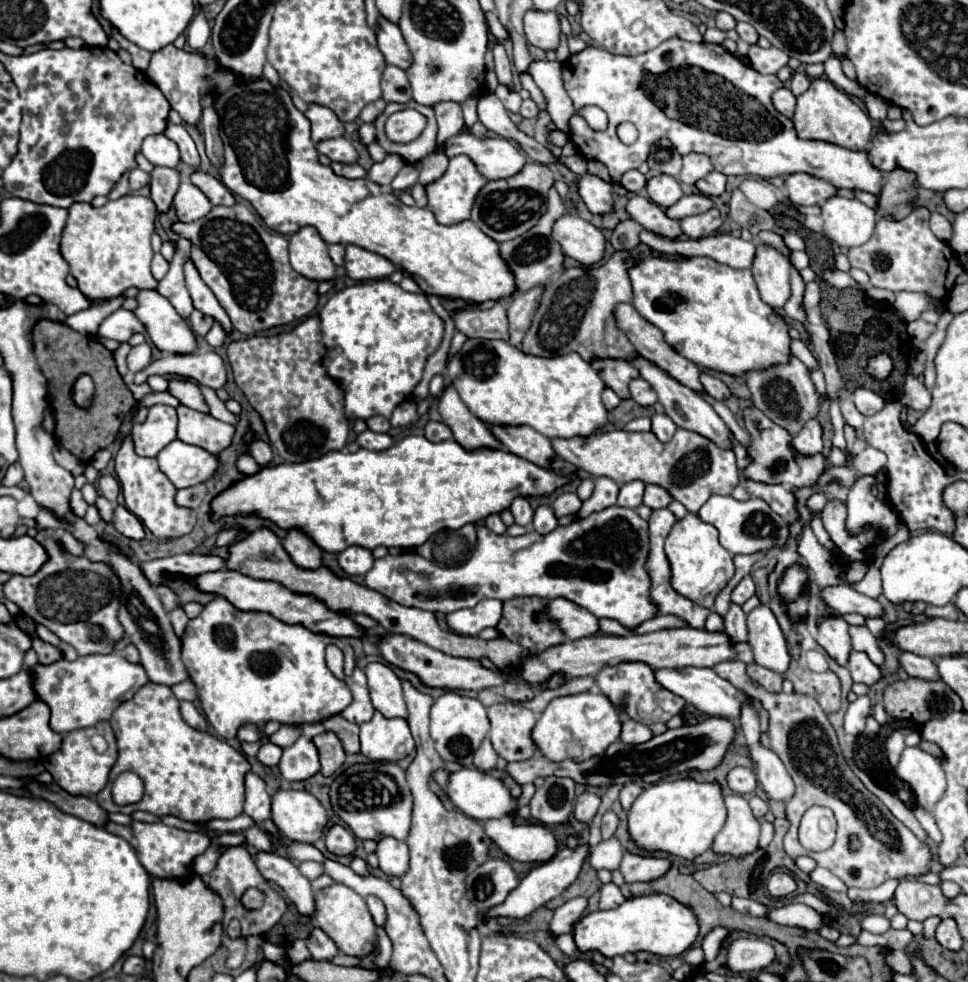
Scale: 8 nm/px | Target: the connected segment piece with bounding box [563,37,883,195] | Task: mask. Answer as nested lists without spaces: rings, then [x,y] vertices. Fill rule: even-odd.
[[[673,37],[661,43],[657,49],[641,55],[613,55],[601,47],[587,47],[581,53],[575,53],[567,61],[563,61],[563,81],[565,91],[571,97],[575,109],[581,109],[583,105],[597,105],[609,117],[609,127],[603,133],[595,133],[587,127],[587,123],[583,123],[583,119],[579,119],[579,115],[573,115],[569,119],[569,139],[575,145],[577,153],[583,155],[583,159],[599,161],[609,169],[611,185],[617,195],[629,195],[629,191],[619,183],[619,179],[623,177],[623,173],[639,169],[639,165],[647,159],[651,145],[661,137],[671,139],[671,143],[681,155],[707,155],[713,167],[723,175],[757,175],[769,179],[801,171],[823,179],[835,185],[837,189],[861,189],[873,195],[881,191],[883,175],[871,165],[865,151],[851,151],[827,141],[799,139],[793,121],[781,115],[771,103],[771,93],[783,85],[779,77],[757,73],[753,67],[743,65],[739,59],[735,59],[721,45],[705,41],[689,43]],[[625,121],[633,123],[639,129],[639,139],[633,145],[621,143],[621,139],[617,137],[617,127]]]

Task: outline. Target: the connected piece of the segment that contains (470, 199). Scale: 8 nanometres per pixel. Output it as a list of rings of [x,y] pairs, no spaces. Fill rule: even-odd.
[[[457,155],[457,157],[453,157],[449,161],[449,167],[447,167],[445,175],[425,187],[427,189],[427,197],[429,197],[427,209],[433,211],[435,219],[441,225],[455,225],[455,223],[467,221],[471,217],[471,207],[475,203],[475,197],[477,197],[477,193],[481,191],[481,187],[485,183],[487,183],[487,179],[477,171],[475,163],[467,155]]]

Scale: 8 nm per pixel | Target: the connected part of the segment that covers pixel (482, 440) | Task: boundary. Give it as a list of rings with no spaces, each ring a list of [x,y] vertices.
[[[453,385],[445,387],[445,391],[439,397],[437,409],[443,421],[451,427],[455,441],[461,443],[467,451],[479,449],[479,447],[491,447],[491,449],[501,447],[501,443],[491,435],[489,427],[481,419],[471,415],[471,411],[461,401]]]

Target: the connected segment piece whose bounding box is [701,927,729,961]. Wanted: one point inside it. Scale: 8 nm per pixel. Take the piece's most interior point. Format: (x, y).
(711, 943)

